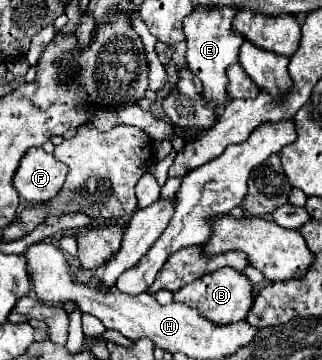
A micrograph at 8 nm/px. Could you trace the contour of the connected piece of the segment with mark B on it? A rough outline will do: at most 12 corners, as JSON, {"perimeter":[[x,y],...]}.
{"perimeter":[[226,267],[178,289],[174,301],[218,325],[246,319],[250,279]]}

